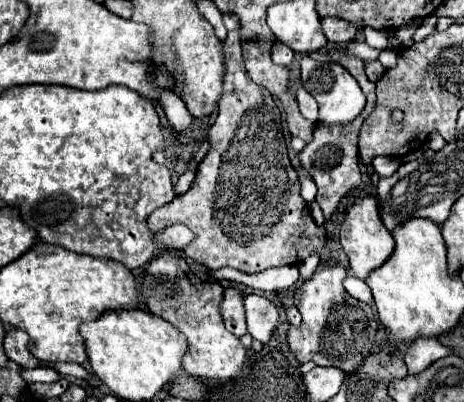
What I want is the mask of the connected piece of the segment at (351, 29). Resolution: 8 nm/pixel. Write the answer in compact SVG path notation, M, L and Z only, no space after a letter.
M325 17L323 19L323 31L327 35L327 39L335 45L339 43L349 43L357 37L359 29L357 25L345 21L345 19L339 19L339 17Z

